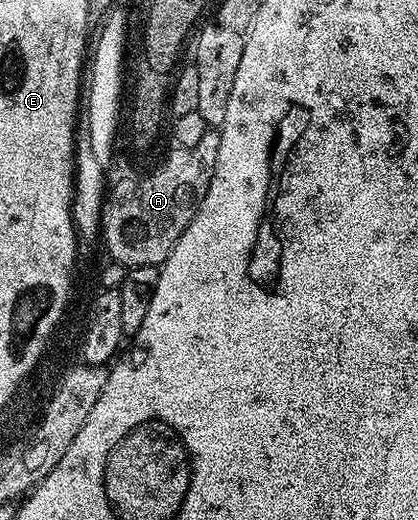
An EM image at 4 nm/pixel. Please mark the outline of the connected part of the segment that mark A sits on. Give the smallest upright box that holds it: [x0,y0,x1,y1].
[106,128,220,269]

